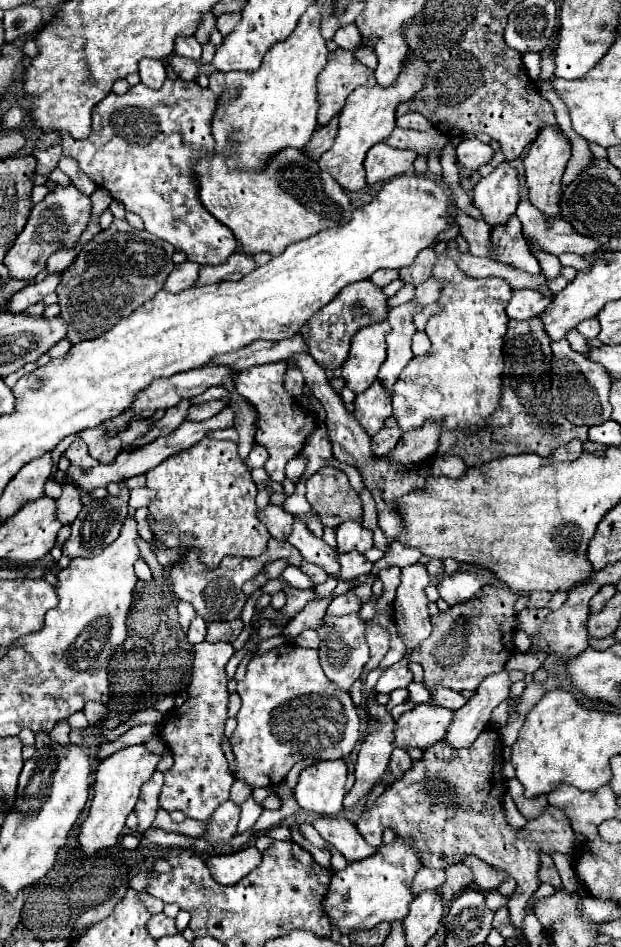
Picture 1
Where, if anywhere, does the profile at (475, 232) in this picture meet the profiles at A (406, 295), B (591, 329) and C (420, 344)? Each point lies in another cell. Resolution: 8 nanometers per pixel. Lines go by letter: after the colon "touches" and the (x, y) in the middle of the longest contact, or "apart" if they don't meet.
A: apart
B: apart
C: apart

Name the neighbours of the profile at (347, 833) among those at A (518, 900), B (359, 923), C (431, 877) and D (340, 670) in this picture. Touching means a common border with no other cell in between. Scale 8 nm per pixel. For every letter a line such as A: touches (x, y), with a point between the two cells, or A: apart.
A: touches (364, 838)
B: touches (365, 857)
C: apart
D: apart

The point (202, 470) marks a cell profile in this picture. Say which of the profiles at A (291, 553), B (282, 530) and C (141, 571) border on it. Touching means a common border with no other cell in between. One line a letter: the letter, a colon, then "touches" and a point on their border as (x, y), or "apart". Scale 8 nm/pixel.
A: touches (225, 557)
B: touches (263, 523)
C: apart

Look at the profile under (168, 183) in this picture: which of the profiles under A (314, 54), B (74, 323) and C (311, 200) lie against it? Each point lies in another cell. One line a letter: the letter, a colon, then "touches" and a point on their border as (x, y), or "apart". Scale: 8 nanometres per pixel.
A: touches (211, 123)
B: touches (160, 238)
C: touches (204, 204)

